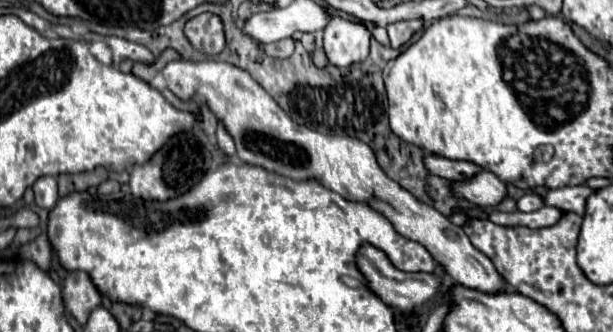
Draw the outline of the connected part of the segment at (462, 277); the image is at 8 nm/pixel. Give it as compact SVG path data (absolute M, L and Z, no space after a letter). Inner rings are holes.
M177 59L163 67L161 75L167 87L183 101L203 97L211 113L225 125L237 147L237 157L245 163L259 165L267 171L303 181L317 179L327 189L333 189L349 201L367 201L373 209L383 213L393 227L407 239L421 243L443 271L467 289L475 289L487 295L505 291L503 277L495 271L495 265L487 255L473 247L467 233L453 225L431 205L417 201L409 191L391 181L375 161L369 145L353 137L325 135L305 125L297 125L291 117L275 103L275 99L241 67L223 61L191 61Z

